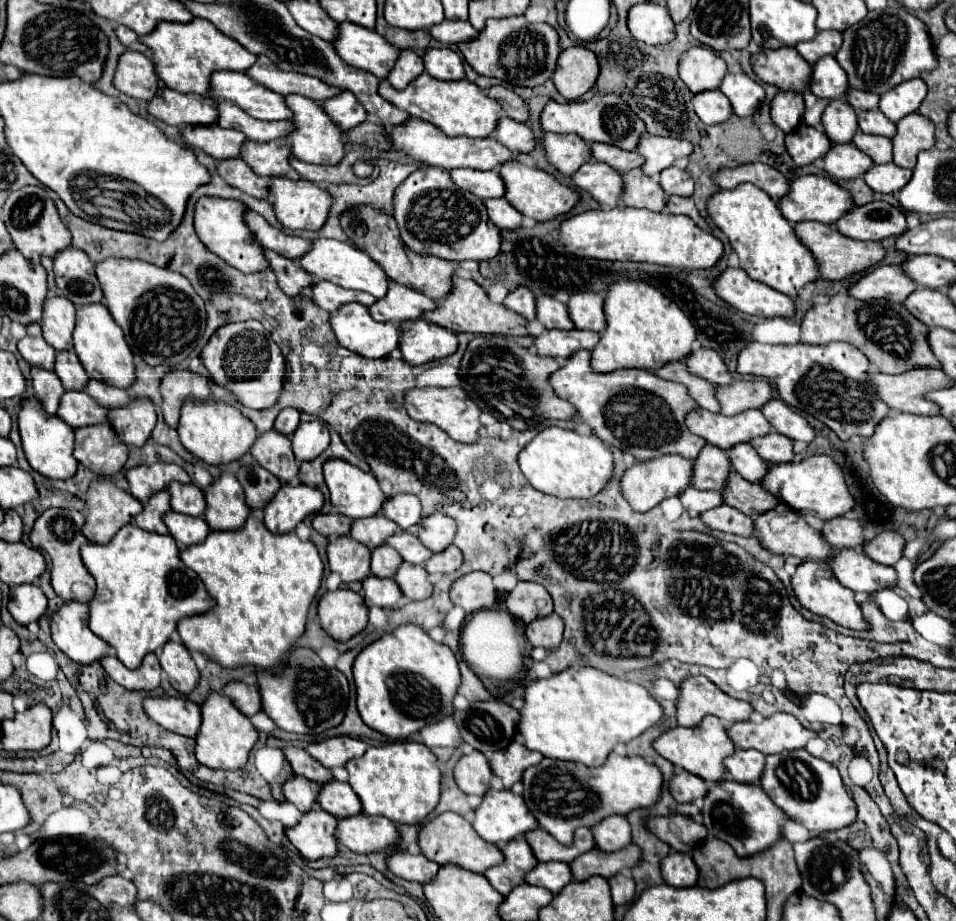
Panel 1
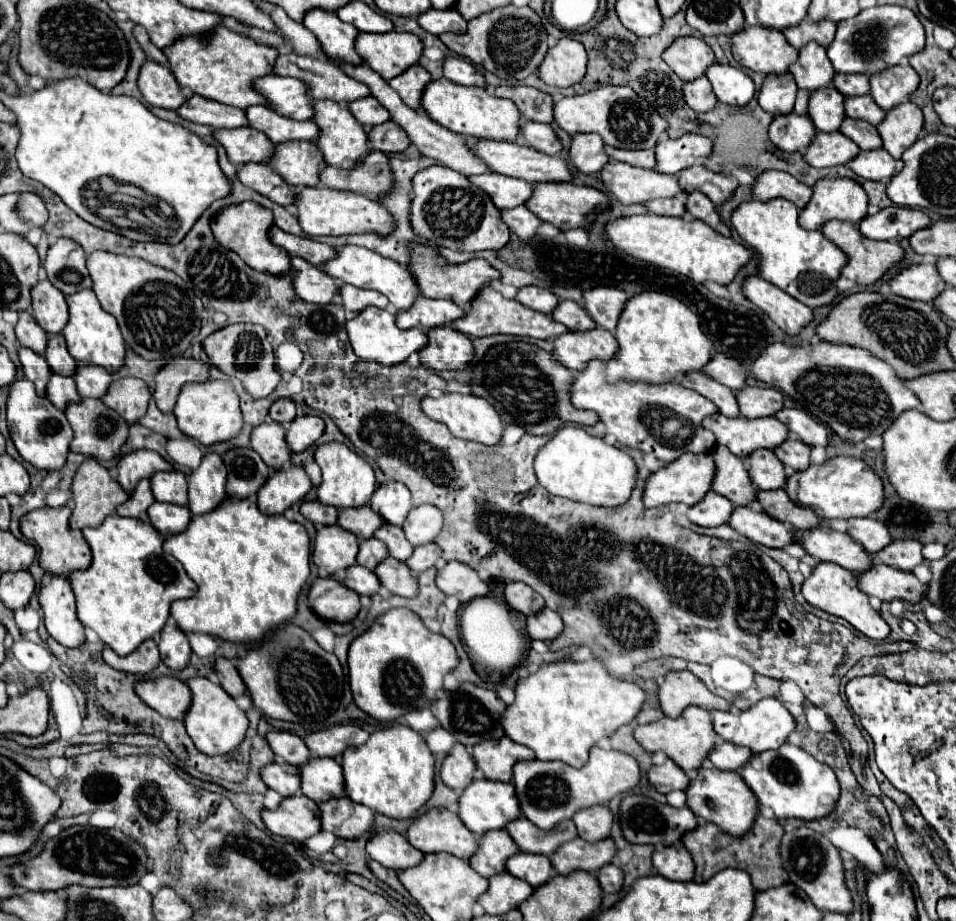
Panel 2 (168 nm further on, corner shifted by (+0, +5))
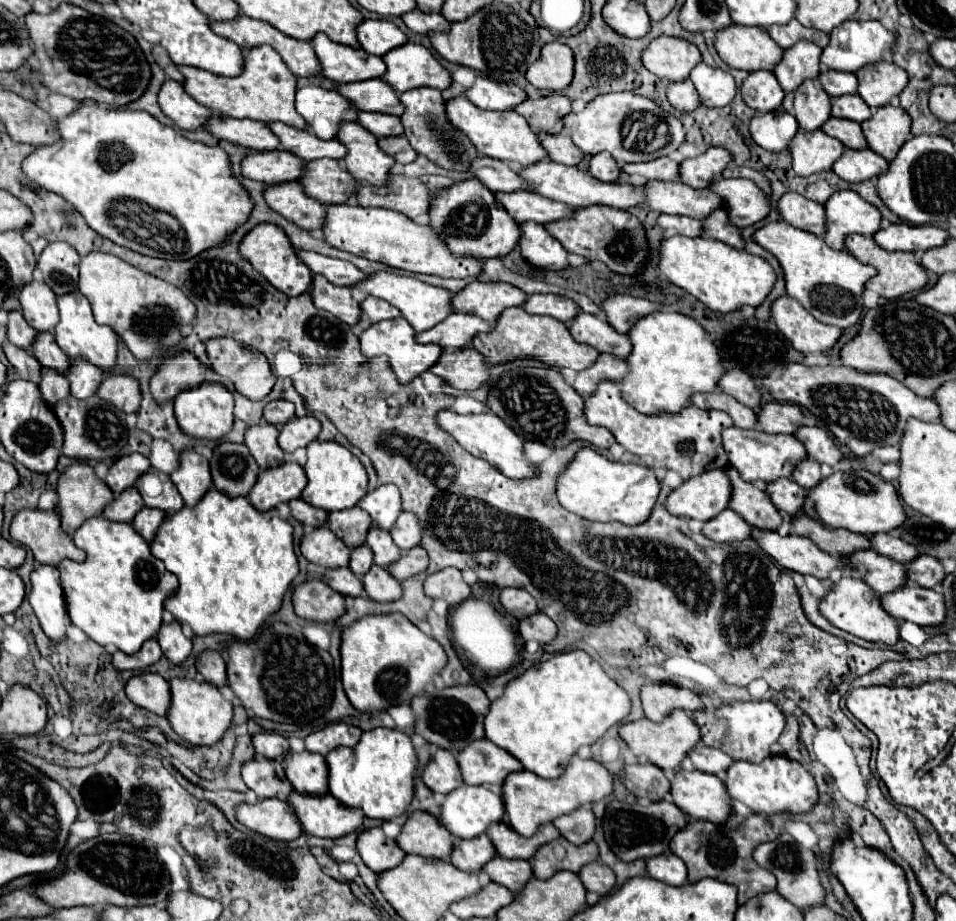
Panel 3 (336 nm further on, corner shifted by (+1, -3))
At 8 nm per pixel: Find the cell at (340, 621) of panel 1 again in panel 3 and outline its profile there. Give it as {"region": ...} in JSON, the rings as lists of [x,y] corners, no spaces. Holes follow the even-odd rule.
{"region":[[[306,580],[292,592],[294,612],[312,622],[334,622],[346,610],[344,596],[328,588],[322,580]]]}

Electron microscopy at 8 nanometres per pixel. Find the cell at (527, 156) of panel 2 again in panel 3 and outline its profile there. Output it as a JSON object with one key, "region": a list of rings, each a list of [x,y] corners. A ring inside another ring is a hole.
{"region":[[[540,160],[538,164],[524,168],[522,170],[524,180],[534,188],[534,192],[556,200],[556,202],[564,202],[570,208],[586,208],[592,204],[602,204],[602,206],[610,206],[610,208],[618,208],[618,210],[630,210],[640,206],[646,200],[644,194],[644,184],[604,184],[600,180],[596,180],[594,176],[590,176],[590,172],[582,172],[574,166],[564,166],[564,164],[556,164],[552,160]]]}

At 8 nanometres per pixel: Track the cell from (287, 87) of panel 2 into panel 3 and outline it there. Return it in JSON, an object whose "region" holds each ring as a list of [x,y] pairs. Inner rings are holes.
{"region":[[[306,84],[296,92],[296,112],[306,118],[312,132],[322,140],[332,140],[342,122],[358,122],[358,108],[336,90]]]}

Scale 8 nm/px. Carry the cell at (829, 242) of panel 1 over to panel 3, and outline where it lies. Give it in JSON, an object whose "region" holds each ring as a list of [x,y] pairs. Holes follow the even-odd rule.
{"region":[[[854,234],[846,238],[846,250],[856,256],[862,264],[870,264],[874,268],[878,268],[878,276],[874,276],[874,280],[868,280],[866,288],[878,292],[884,298],[900,298],[902,294],[908,292],[920,292],[926,284],[928,284],[928,276],[924,266],[920,264],[920,260],[914,256],[914,252],[886,252],[884,248],[880,248],[874,238],[862,236],[862,234]]]}

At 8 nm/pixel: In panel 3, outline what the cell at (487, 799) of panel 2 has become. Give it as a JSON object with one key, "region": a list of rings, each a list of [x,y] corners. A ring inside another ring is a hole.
{"region":[[[462,784],[454,792],[446,794],[442,804],[440,822],[456,838],[474,838],[484,834],[492,822],[500,822],[502,798],[484,786]]]}

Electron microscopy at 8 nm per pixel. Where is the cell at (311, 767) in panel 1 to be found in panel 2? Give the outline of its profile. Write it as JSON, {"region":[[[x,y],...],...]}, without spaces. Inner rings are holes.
{"region":[[[275,730],[275,732],[267,734],[267,742],[269,742],[271,750],[275,752],[275,756],[287,764],[301,768],[303,764],[307,764],[311,760],[309,748],[297,734]]]}

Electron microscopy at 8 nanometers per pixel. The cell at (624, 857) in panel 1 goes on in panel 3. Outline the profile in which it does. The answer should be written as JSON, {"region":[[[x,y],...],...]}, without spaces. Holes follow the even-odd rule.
{"region":[[[556,838],[550,844],[538,848],[538,852],[530,860],[530,866],[534,878],[546,880],[560,870],[578,872],[584,864],[594,862],[596,858],[598,858],[598,848],[592,840],[582,846],[574,846],[566,838]]]}

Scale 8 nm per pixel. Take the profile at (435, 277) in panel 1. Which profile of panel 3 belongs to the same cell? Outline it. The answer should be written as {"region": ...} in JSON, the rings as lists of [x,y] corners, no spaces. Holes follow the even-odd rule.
{"region":[[[474,280],[462,292],[454,294],[456,312],[474,314],[490,324],[498,320],[498,316],[510,306],[524,306],[528,294],[520,288],[506,282],[480,282]]]}

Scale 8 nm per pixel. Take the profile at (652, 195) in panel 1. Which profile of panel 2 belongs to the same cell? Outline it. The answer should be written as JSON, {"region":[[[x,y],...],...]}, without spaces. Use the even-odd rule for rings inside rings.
{"region":[[[673,196],[673,198],[657,198],[657,200],[649,200],[645,204],[645,208],[653,214],[661,214],[661,216],[681,216],[685,214],[685,208],[683,208],[683,200],[687,196]]]}

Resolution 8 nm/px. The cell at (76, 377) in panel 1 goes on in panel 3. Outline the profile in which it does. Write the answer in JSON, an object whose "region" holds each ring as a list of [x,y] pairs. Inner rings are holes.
{"region":[[[38,332],[32,344],[32,354],[46,368],[54,368],[58,372],[66,372],[66,368],[70,368],[70,358],[58,348],[58,344],[54,344],[52,332]]]}

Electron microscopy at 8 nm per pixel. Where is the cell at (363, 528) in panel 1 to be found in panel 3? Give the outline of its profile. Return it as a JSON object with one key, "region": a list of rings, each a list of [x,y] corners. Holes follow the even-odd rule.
{"region":[[[354,506],[348,510],[328,512],[328,526],[338,538],[344,540],[348,548],[356,548],[364,544],[366,532],[372,526],[372,520],[370,516],[366,516],[366,512]]]}

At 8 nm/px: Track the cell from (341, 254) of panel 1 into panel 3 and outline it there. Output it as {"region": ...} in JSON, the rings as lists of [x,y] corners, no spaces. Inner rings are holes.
{"region":[[[376,272],[376,274],[370,274],[368,280],[364,280],[362,284],[356,284],[354,288],[366,290],[368,294],[374,294],[374,296],[378,296],[382,300],[388,300],[392,306],[396,306],[402,312],[402,316],[410,322],[410,326],[416,332],[424,332],[424,330],[434,328],[436,324],[440,324],[442,320],[446,320],[454,312],[454,308],[452,308],[452,292],[450,290],[424,284],[424,282],[416,280],[416,278],[396,276],[396,274],[388,274],[388,272]]]}

